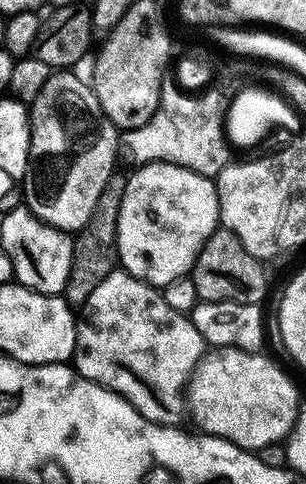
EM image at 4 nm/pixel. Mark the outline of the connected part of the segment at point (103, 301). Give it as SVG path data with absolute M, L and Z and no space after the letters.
M112 270L107 280L103 280L103 284L99 284L99 288L87 296L85 305L80 307L76 324L77 335L71 362L82 378L125 398L147 420L162 422L165 426L175 426L182 421L180 418L185 406L183 389L194 367L206 353L207 344L203 336L199 336L193 321L175 312L158 287L131 276L126 270Z

